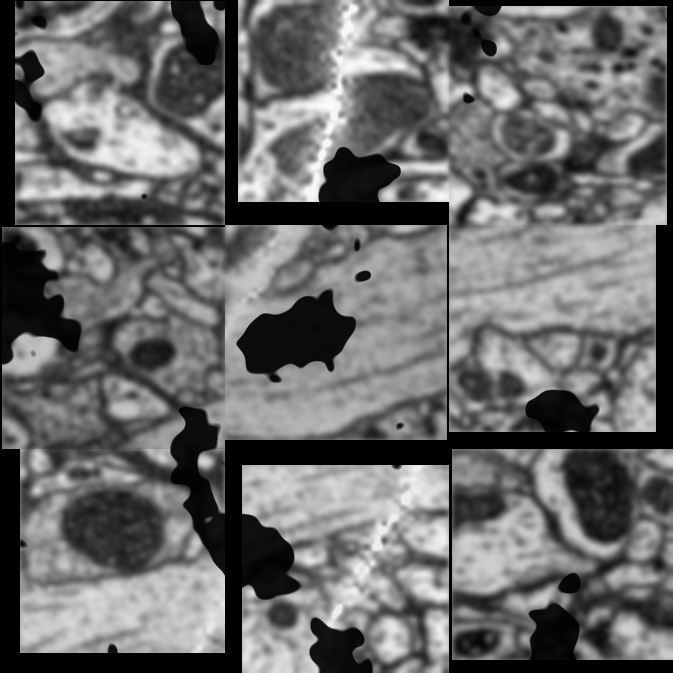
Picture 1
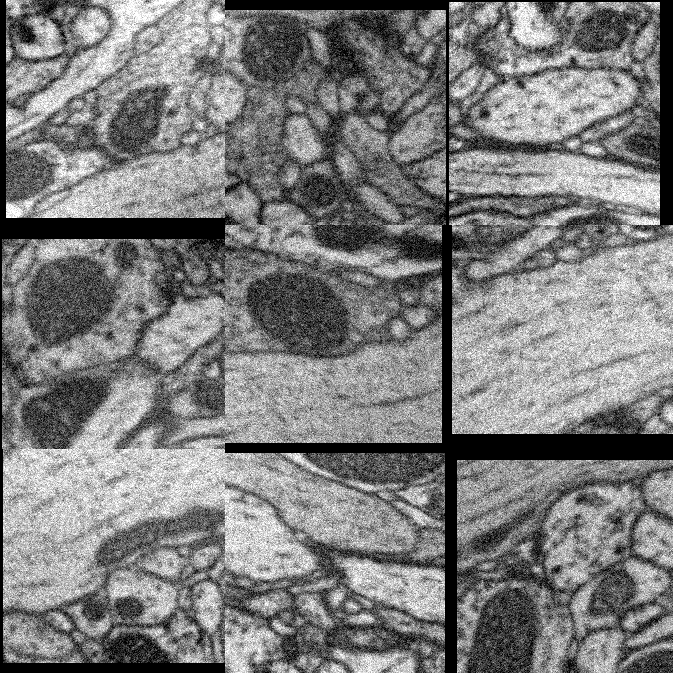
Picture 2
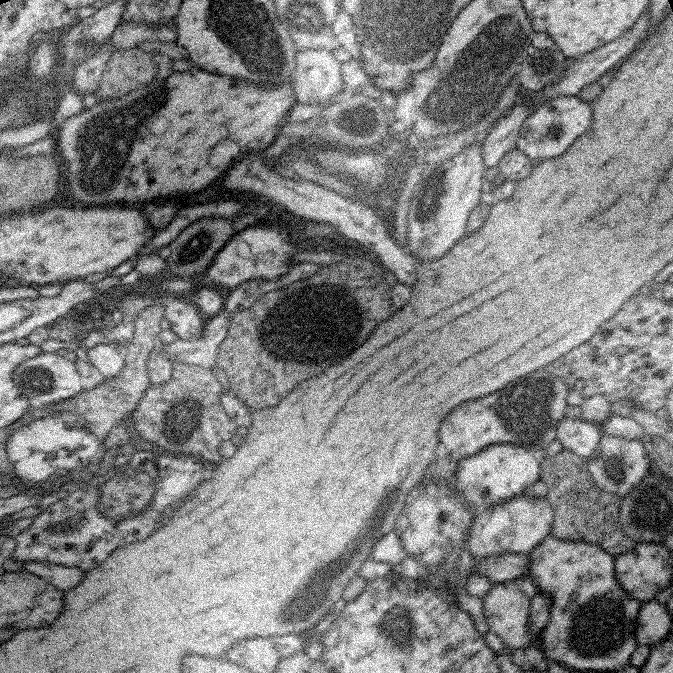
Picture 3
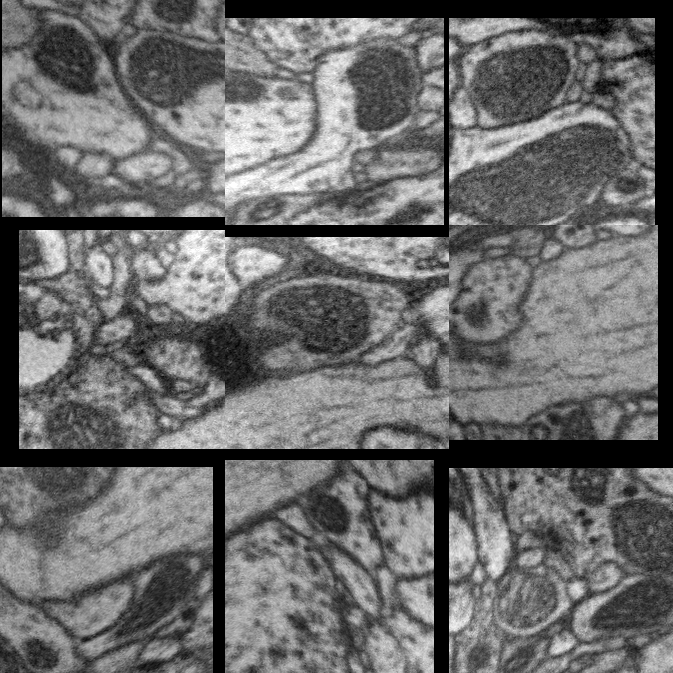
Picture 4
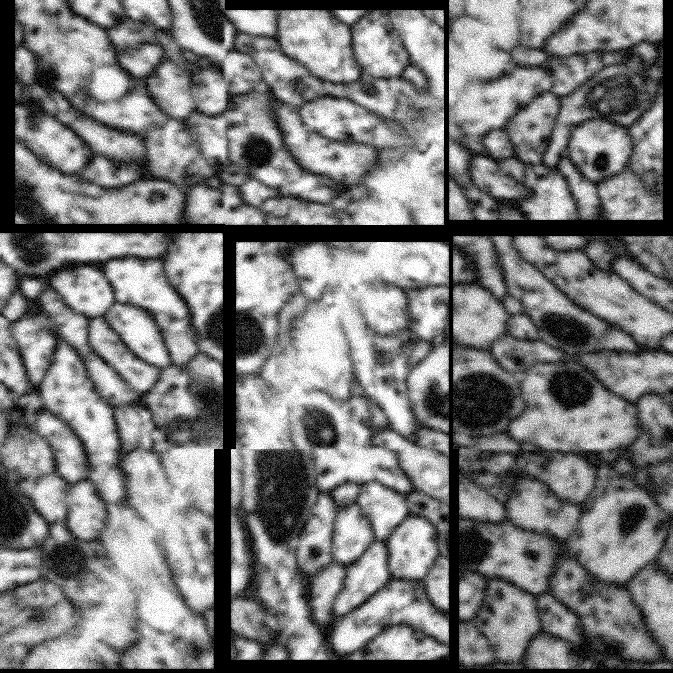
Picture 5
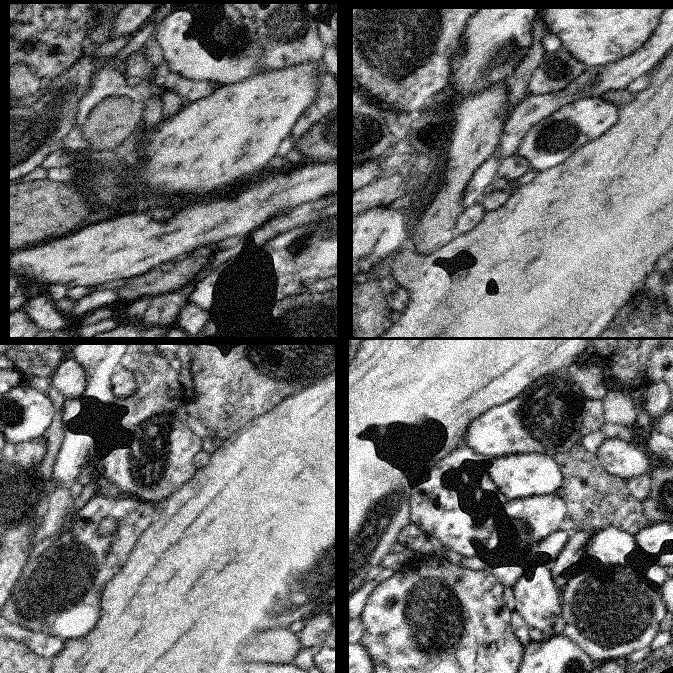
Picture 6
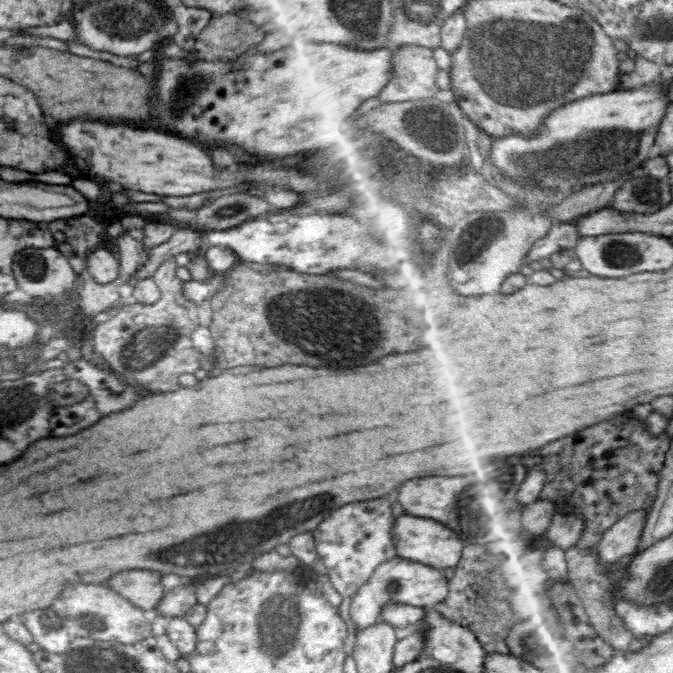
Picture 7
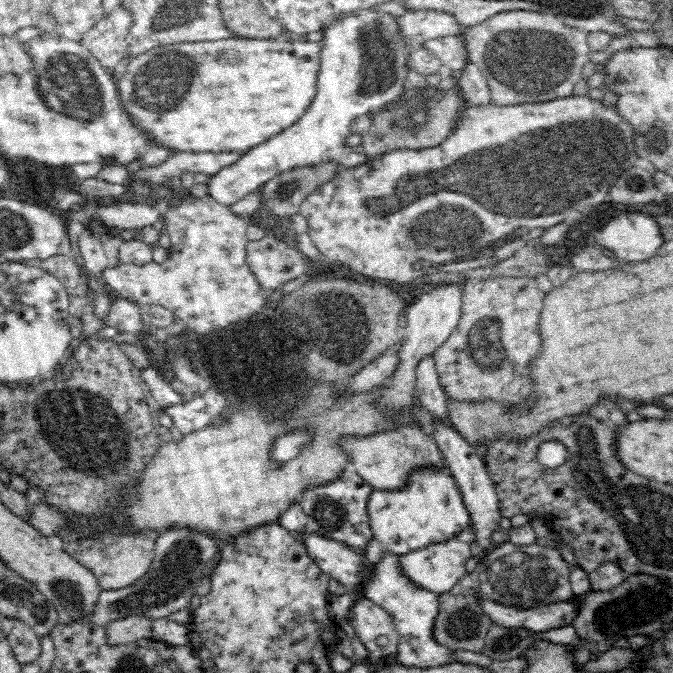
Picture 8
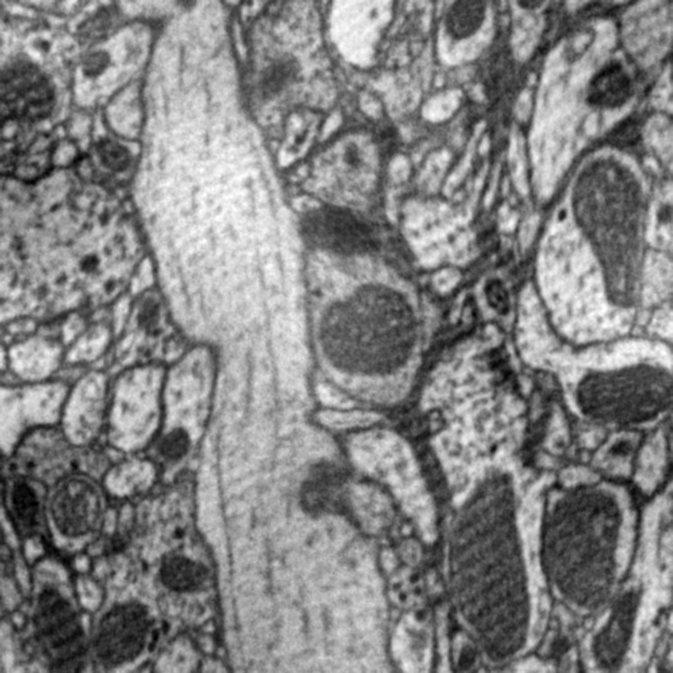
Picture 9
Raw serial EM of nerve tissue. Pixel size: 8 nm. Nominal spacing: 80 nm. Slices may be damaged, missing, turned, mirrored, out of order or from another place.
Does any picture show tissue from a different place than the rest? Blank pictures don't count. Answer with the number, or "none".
5

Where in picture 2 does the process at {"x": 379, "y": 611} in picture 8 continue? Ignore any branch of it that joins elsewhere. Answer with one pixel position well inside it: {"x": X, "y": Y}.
{"x": 598, "y": 659}

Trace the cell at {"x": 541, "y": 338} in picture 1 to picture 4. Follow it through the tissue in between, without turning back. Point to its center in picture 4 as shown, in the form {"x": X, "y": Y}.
{"x": 94, "y": 613}

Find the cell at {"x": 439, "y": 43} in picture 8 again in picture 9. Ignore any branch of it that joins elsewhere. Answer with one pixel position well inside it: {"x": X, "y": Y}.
{"x": 616, "y": 457}

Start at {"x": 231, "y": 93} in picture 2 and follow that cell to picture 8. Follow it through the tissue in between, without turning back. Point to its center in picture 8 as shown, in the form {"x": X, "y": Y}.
{"x": 428, "y": 509}

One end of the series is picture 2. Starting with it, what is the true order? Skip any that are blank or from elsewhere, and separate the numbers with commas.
2, 6, 7, 3, 1, 9, 4, 8

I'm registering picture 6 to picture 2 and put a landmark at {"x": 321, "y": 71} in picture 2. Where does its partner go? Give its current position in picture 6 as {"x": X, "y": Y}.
{"x": 603, "y": 395}

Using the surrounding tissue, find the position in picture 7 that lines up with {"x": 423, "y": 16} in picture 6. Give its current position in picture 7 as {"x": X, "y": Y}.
{"x": 554, "y": 66}

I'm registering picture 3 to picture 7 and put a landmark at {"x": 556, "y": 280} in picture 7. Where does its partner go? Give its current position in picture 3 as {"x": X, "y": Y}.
{"x": 514, "y": 188}

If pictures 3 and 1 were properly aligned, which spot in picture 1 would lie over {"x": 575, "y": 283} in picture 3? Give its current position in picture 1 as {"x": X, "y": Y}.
{"x": 358, "y": 368}

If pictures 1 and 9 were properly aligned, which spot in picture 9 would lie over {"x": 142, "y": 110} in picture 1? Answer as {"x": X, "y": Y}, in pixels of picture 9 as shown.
{"x": 587, "y": 146}

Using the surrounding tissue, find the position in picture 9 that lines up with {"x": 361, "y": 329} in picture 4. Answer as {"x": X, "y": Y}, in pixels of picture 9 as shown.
{"x": 347, "y": 363}

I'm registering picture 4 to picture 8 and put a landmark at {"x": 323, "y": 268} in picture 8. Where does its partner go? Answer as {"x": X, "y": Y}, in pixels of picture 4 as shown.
{"x": 319, "y": 270}

